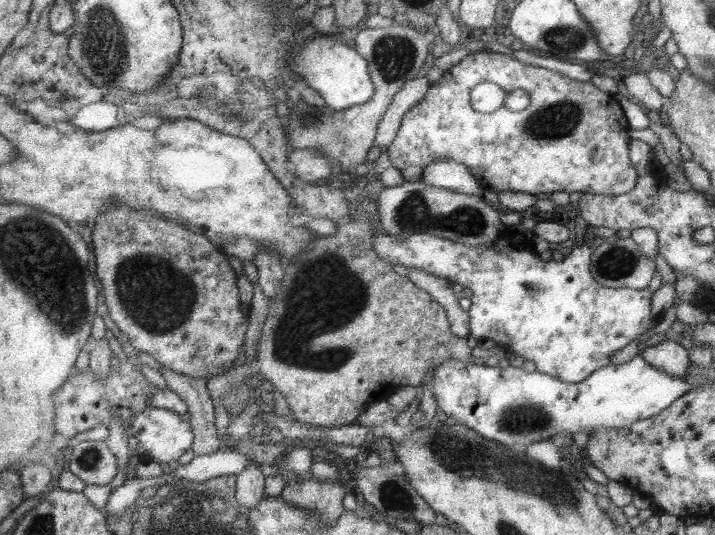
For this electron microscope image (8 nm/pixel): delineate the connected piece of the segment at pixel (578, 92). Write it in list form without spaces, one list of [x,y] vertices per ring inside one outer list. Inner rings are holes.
[[[489,50],[468,54],[465,58],[461,59],[461,62],[458,62],[455,66],[443,71],[440,79],[430,84],[426,90],[426,95],[421,98],[415,106],[406,110],[405,114],[401,115],[396,135],[393,137],[391,144],[389,144],[388,149],[386,150],[388,162],[390,162],[390,165],[397,170],[403,170],[410,166],[416,166],[417,168],[423,169],[430,162],[433,162],[438,158],[450,158],[451,160],[465,166],[465,168],[467,168],[467,172],[473,176],[473,178],[479,183],[479,186],[486,191],[488,196],[491,192],[505,191],[522,192],[530,195],[559,191],[566,192],[567,194],[570,192],[584,192],[602,195],[625,194],[633,188],[633,185],[636,184],[636,170],[632,167],[628,157],[628,140],[630,138],[627,138],[627,132],[629,132],[630,128],[627,128],[627,122],[625,122],[625,118],[623,118],[623,111],[620,106],[617,106],[617,102],[613,100],[613,97],[614,95],[597,89],[590,82],[571,80],[570,78],[561,76],[552,70],[545,70],[544,68],[537,68],[536,66],[519,62],[517,59],[514,59],[509,55]],[[482,82],[495,84],[495,86],[498,86],[506,95],[512,90],[517,90],[517,88],[523,89],[527,94],[529,94],[529,103],[526,108],[519,111],[511,111],[502,104],[499,108],[488,113],[477,112],[476,110],[473,110],[469,96],[471,89]]]

